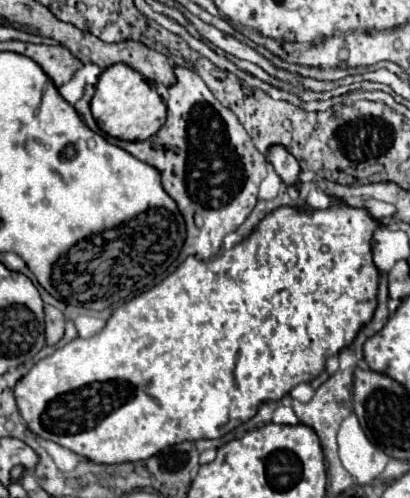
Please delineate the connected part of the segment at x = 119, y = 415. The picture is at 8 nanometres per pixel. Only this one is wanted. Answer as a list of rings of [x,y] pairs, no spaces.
[[[344,201],[330,205],[328,209],[310,209],[310,207],[278,207],[268,213],[254,231],[212,261],[198,261],[188,257],[172,275],[168,275],[162,283],[152,287],[150,291],[140,293],[132,301],[118,307],[108,319],[106,327],[90,337],[90,339],[74,339],[68,345],[56,349],[52,355],[38,361],[26,377],[22,377],[14,389],[16,403],[22,419],[28,425],[38,425],[38,437],[44,441],[54,441],[94,463],[124,463],[124,461],[142,461],[164,447],[182,443],[182,441],[198,441],[198,439],[218,439],[230,433],[234,427],[246,423],[258,411],[262,401],[280,401],[290,393],[298,383],[316,379],[324,367],[326,359],[340,353],[344,345],[350,345],[370,319],[376,309],[378,281],[380,271],[372,261],[372,235],[380,227],[380,219],[374,219],[366,207],[352,207]]]

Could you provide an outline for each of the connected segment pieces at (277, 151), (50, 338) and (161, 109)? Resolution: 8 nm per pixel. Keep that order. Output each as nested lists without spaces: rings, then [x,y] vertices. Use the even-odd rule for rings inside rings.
[[[272,145],[272,149],[268,149],[268,159],[270,159],[274,171],[282,177],[282,181],[286,185],[296,185],[298,183],[300,165],[282,145]]]
[[[46,305],[46,343],[48,345],[56,345],[62,339],[64,325],[66,325],[66,319],[60,313],[60,309]]]
[[[122,63],[110,65],[102,71],[94,97],[90,101],[90,109],[104,133],[124,141],[144,141],[152,137],[166,121],[166,105],[156,93],[156,87],[152,83],[146,83],[138,71]]]

